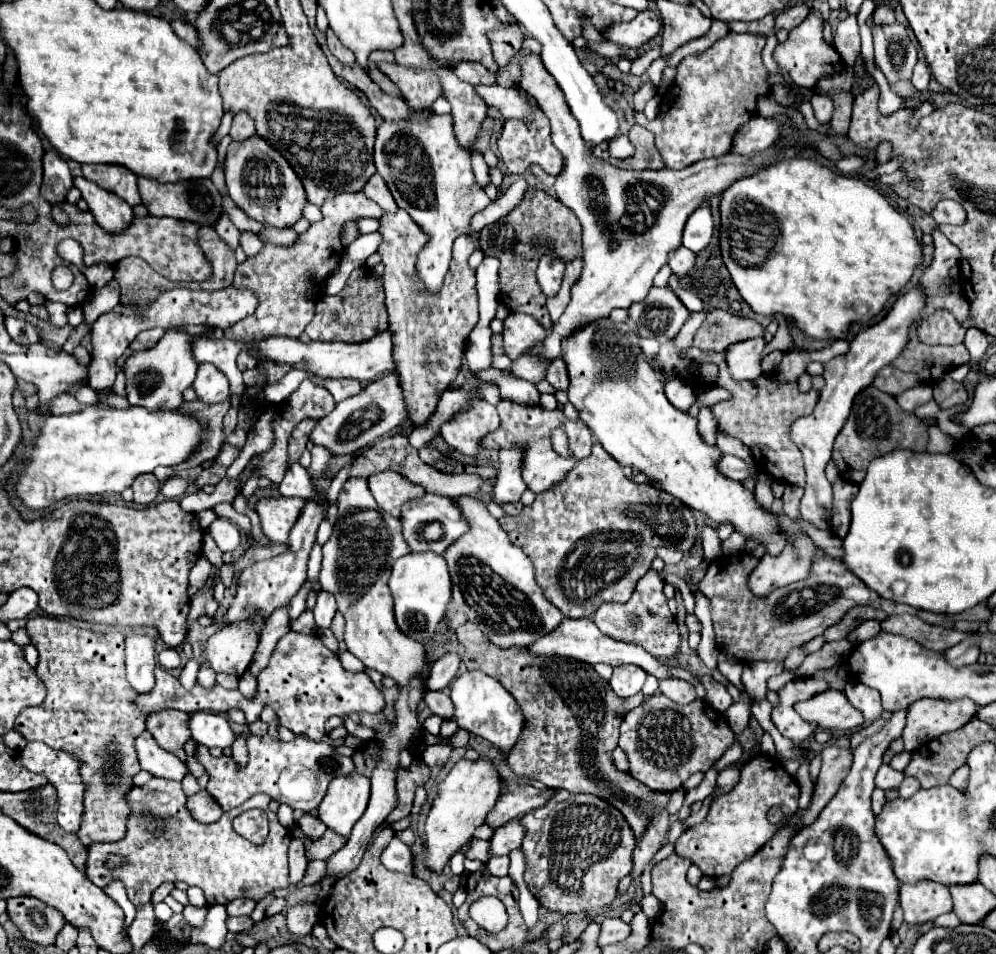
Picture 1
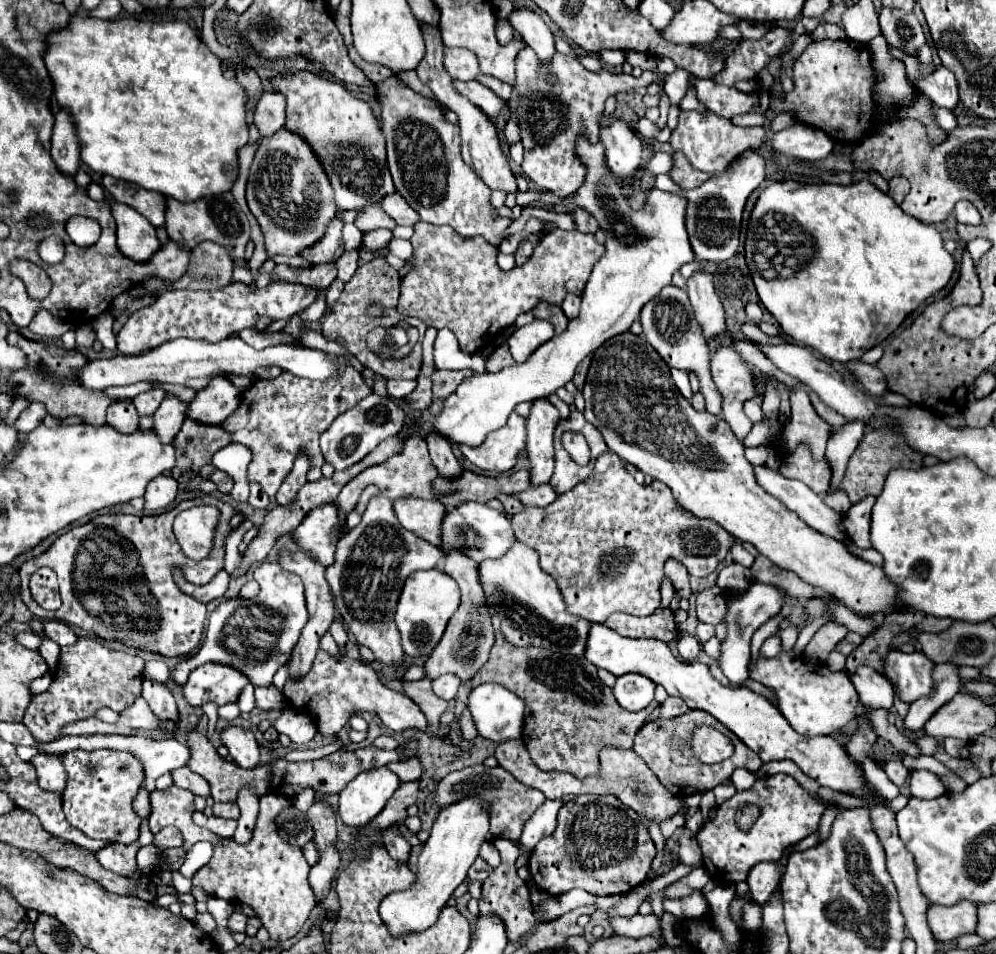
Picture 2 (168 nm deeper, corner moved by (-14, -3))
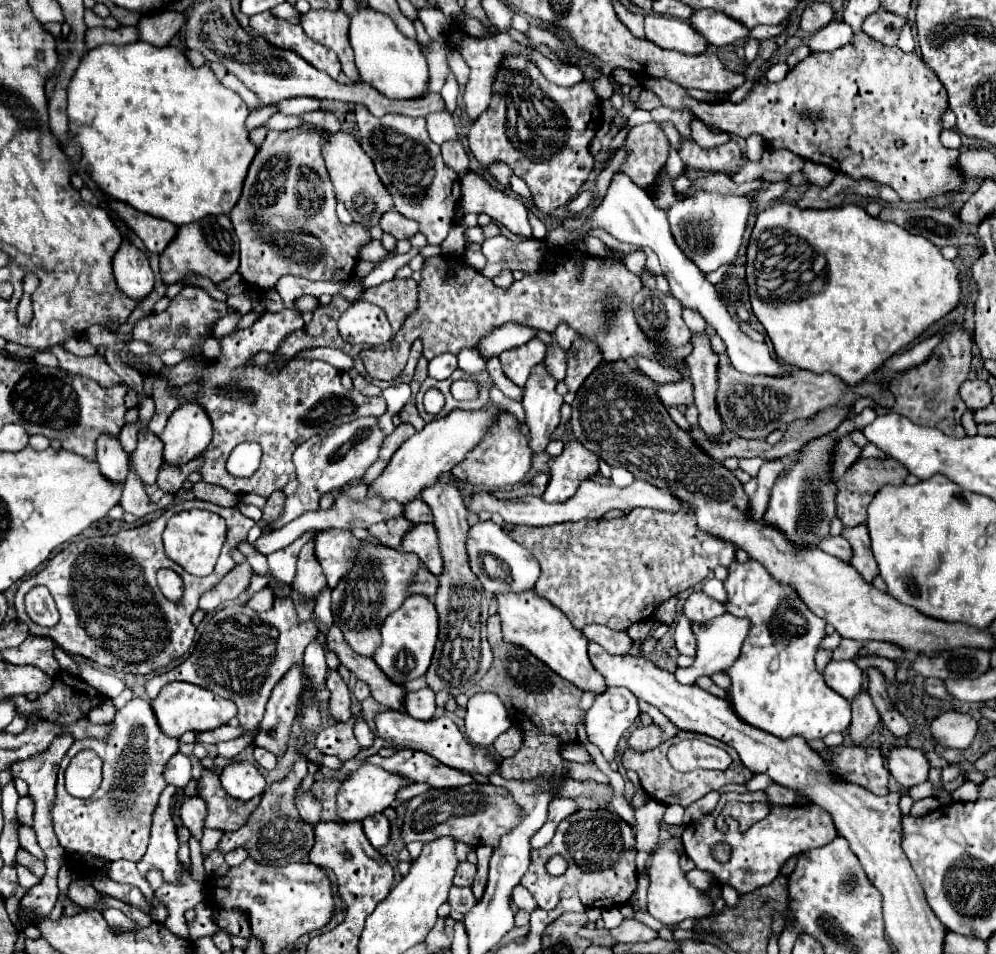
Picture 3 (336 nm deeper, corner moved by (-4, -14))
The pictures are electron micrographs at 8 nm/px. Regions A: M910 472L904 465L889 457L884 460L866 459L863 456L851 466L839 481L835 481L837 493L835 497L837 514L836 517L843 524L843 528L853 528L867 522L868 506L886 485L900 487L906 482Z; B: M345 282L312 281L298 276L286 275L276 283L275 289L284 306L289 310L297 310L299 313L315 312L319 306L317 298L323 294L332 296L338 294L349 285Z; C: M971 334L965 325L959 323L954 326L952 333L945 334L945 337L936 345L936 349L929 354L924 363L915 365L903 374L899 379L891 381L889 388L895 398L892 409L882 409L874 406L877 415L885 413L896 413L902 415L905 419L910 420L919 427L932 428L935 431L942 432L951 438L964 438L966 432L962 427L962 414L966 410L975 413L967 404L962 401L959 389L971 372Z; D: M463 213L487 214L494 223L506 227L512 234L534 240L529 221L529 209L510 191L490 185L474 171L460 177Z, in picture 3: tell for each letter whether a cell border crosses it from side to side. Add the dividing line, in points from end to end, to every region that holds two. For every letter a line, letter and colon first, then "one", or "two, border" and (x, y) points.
A: one
B: two, border (316, 298), (312, 295), (303, 295), (294, 303), (296, 309)
C: one
D: one

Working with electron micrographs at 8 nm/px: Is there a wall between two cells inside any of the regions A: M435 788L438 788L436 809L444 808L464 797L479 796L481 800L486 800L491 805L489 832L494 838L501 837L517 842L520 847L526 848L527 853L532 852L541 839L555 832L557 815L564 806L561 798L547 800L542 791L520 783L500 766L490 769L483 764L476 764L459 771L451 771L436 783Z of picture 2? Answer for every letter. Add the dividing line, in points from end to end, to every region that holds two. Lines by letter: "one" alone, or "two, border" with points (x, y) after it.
A: two, border (547, 800), (524, 822), (518, 841)

